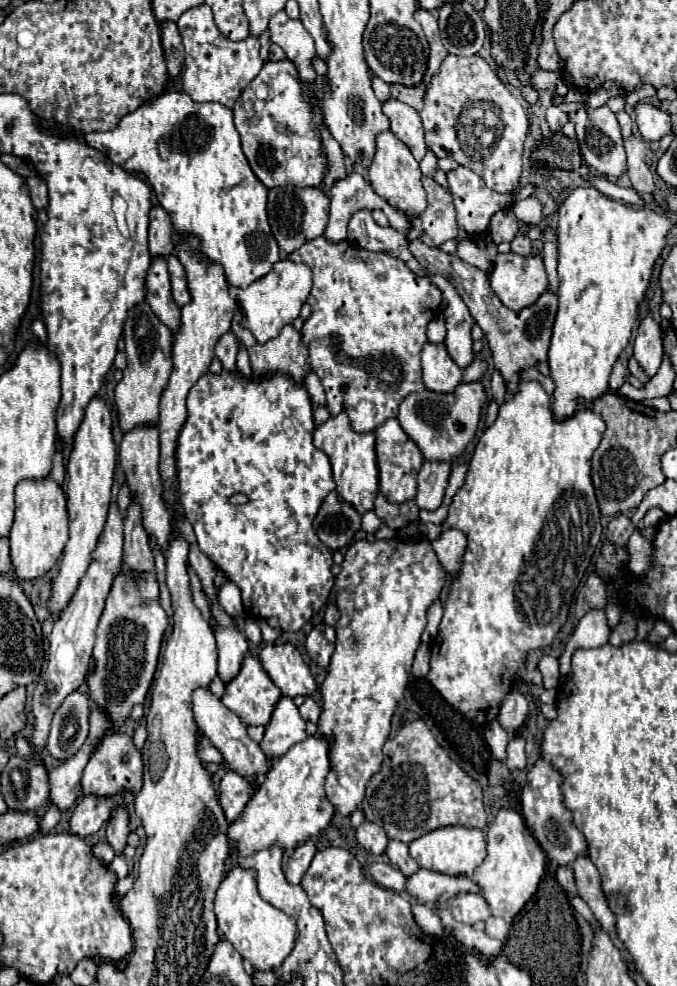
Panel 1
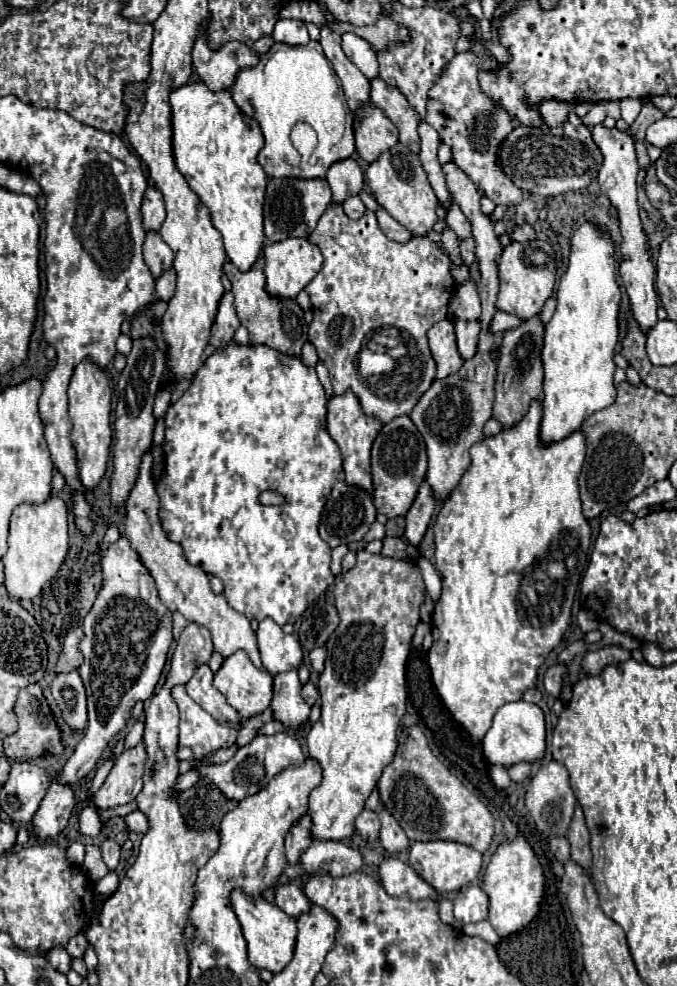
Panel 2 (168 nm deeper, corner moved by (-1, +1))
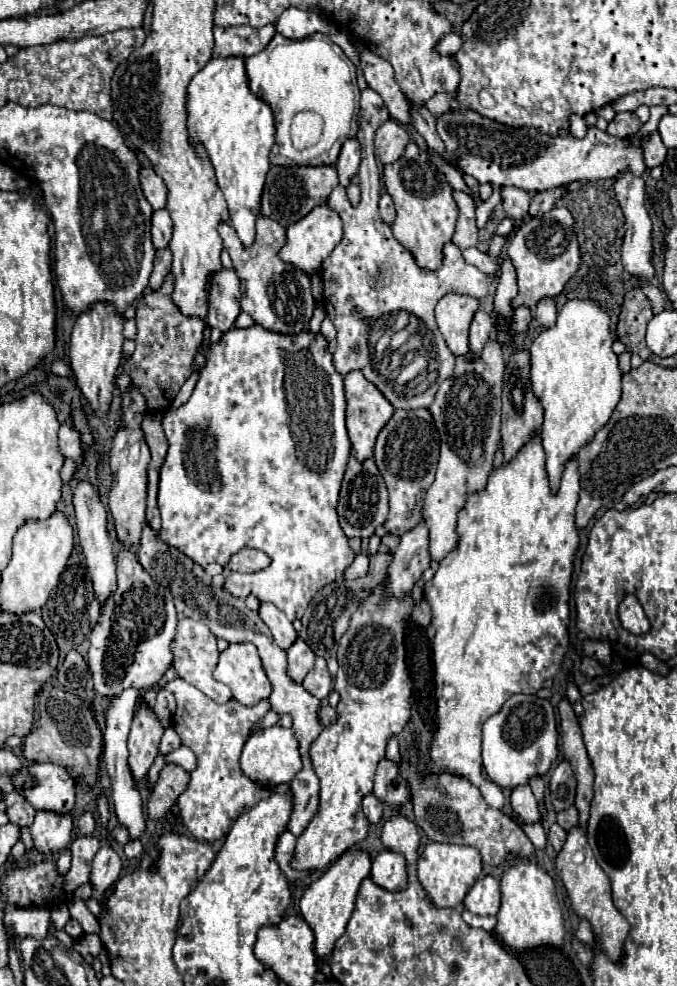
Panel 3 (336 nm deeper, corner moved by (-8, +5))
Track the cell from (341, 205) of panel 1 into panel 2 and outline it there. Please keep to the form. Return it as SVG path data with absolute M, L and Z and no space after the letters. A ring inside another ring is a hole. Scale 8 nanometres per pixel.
M352 158L334 162L326 178L332 188L332 198L336 202L344 202L348 196L358 194L362 190L362 170Z

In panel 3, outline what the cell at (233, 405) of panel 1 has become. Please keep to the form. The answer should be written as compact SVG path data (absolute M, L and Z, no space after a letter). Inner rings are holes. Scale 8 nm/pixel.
M259 324L251 328L231 328L223 334L223 338L211 346L209 358L205 368L199 374L199 380L195 384L195 390L191 398L179 406L171 408L163 418L163 430L169 440L167 458L161 468L161 480L159 480L159 510L161 510L161 538L169 546L179 548L185 556L189 556L193 562L207 566L211 562L217 562L225 566L229 558L243 550L243 548L257 548L265 552L271 558L271 564L259 572L253 574L239 574L233 570L223 570L225 576L225 590L241 600L245 600L249 594L257 596L261 602L275 604L281 612L287 614L289 620L301 618L311 602L311 598L329 582L343 576L345 568L351 564L355 552L347 544L347 536L343 534L339 520L337 520L337 498L339 488L343 480L343 472L351 454L351 442L347 438L345 428L345 396L343 396L343 378L335 372L331 354L327 352L327 340L321 334L301 332L297 336L283 336L269 332L261 328Z

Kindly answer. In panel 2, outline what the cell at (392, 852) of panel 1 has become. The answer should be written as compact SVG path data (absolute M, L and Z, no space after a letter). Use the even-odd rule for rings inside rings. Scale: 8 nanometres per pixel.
M380 802L378 806L378 818L380 818L380 840L382 840L382 846L390 852L390 854L396 854L396 852L402 852L410 846L410 840L406 836L406 832L400 828L400 824L396 822L396 818L384 808L384 804Z

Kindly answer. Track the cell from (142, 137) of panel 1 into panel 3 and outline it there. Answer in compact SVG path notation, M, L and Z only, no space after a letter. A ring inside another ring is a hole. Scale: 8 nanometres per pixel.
M213 58L207 62L207 66L193 76L189 88L187 88L187 130L193 146L203 146L217 178L217 186L221 188L229 214L231 224L243 242L245 248L251 248L255 242L255 220L259 214L259 196L263 192L265 176L269 172L269 150L275 142L275 124L273 124L273 112L267 102L255 98L247 84L245 64L243 58Z

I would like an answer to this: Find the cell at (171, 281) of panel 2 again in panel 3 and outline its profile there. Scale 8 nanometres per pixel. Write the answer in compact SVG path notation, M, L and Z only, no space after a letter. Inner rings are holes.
M165 248L165 250L157 250L155 252L155 268L151 272L151 280L149 280L149 286L151 290L159 290L165 276L171 272L171 250Z

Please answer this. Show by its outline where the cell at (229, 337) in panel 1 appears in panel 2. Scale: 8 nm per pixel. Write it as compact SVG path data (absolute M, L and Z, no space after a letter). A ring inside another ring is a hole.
M228 290L220 298L216 320L210 330L210 344L214 344L216 348L224 348L228 342L232 342L232 334L238 326L240 326L240 320L236 314L236 308L234 308L234 296Z

